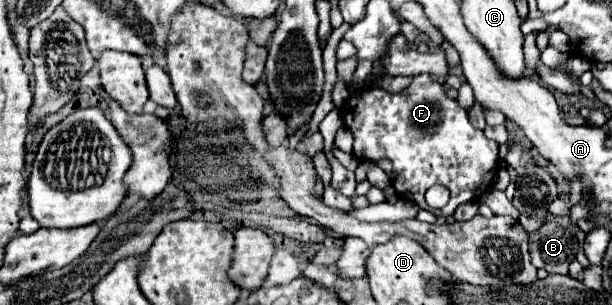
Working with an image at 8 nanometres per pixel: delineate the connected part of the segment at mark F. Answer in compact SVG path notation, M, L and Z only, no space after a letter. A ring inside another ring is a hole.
M429 74L413 76L411 84L399 94L389 94L377 86L357 90L339 108L339 114L355 138L353 156L357 160L389 158L393 162L393 188L397 196L415 202L435 216L451 216L457 206L479 202L493 188L499 168L499 144L485 138L469 122L467 110L447 98L443 86ZM433 184L443 184L451 192L451 200L441 210L425 202L425 192Z

